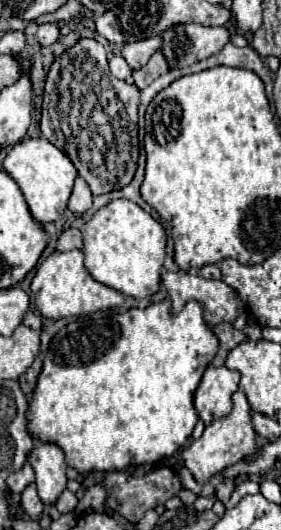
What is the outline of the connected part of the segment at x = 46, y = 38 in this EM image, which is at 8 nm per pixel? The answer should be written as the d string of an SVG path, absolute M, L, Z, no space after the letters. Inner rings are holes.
M41 24L37 34L35 34L35 40L41 46L51 46L57 42L57 38L59 38L59 26L57 24Z

